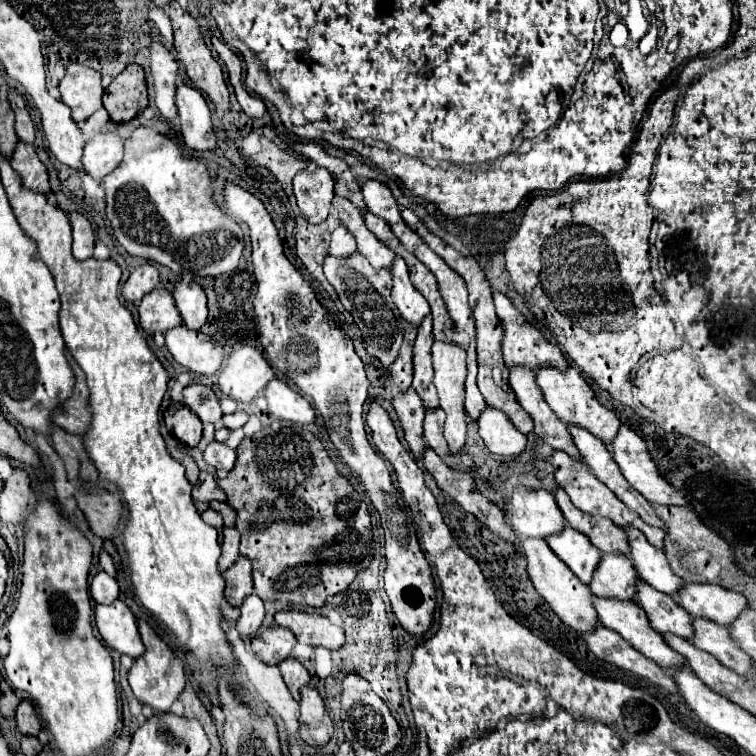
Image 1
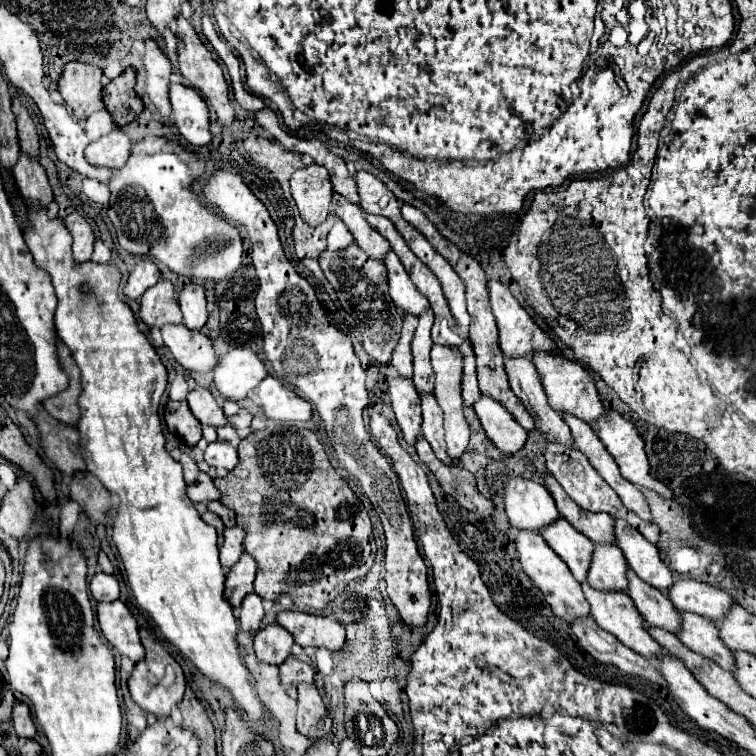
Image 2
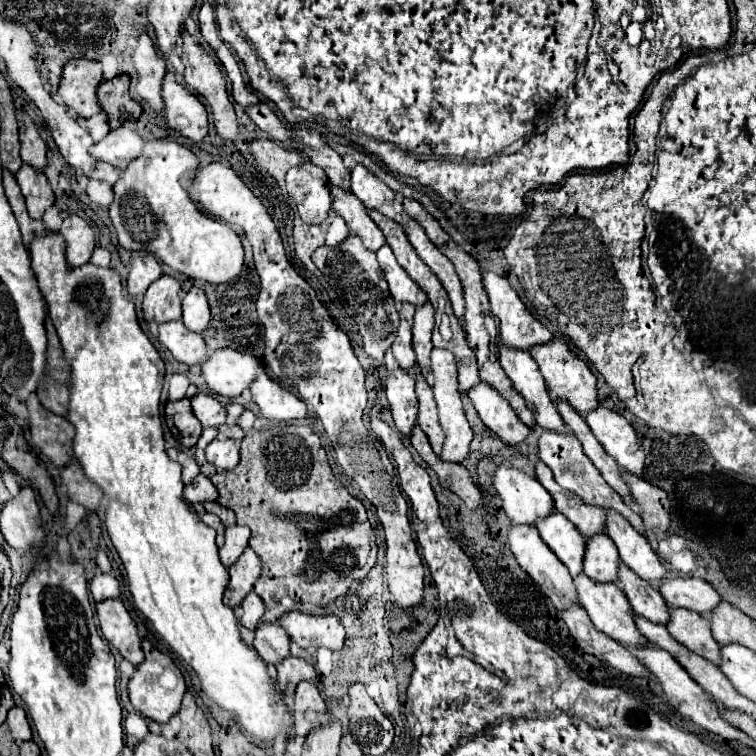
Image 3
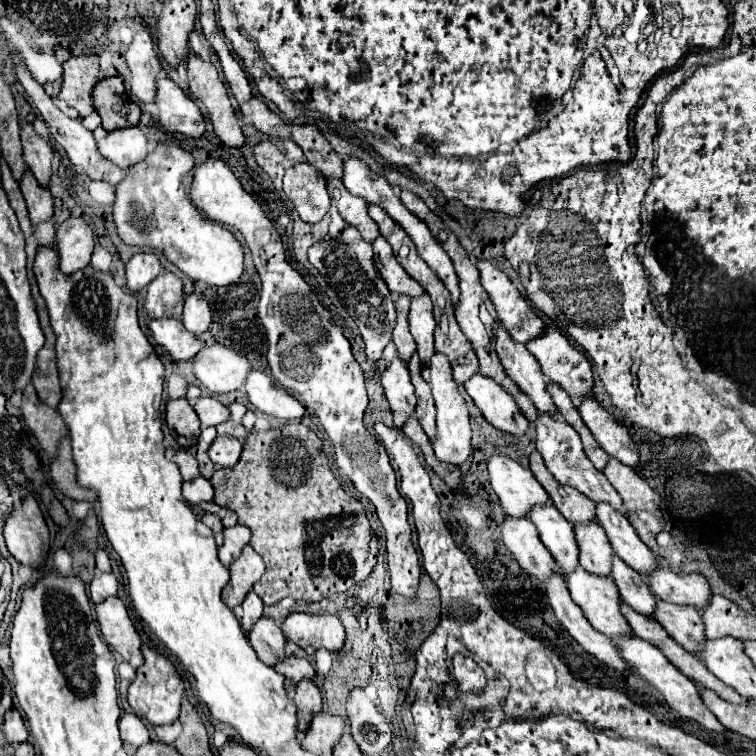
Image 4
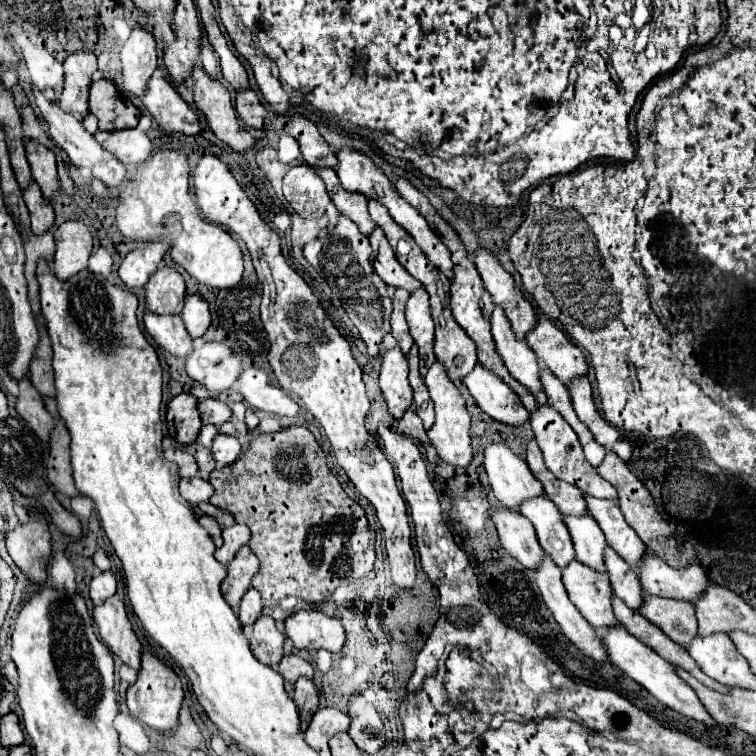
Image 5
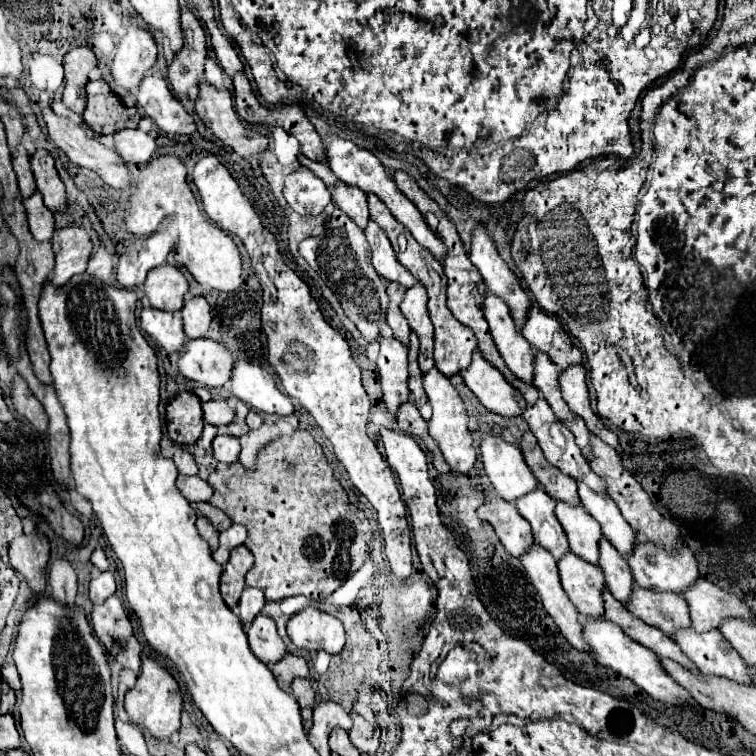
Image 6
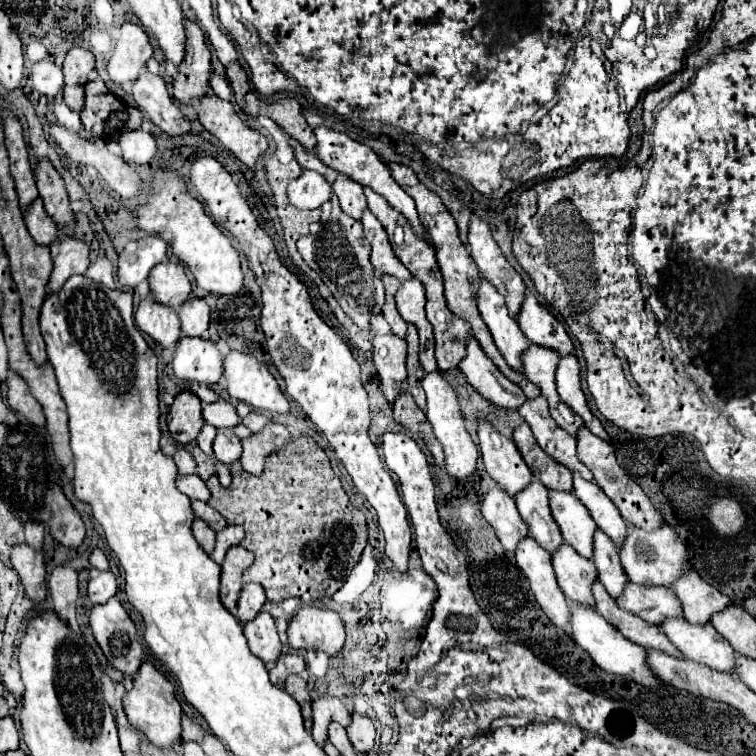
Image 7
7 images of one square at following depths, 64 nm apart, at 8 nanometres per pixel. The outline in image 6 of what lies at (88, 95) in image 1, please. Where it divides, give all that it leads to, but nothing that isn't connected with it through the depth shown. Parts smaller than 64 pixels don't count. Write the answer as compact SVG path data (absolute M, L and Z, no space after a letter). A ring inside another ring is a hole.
M74 48L64 56L66 88L62 102L68 110L82 114L86 108L86 84L88 74L96 66L96 56L90 48Z

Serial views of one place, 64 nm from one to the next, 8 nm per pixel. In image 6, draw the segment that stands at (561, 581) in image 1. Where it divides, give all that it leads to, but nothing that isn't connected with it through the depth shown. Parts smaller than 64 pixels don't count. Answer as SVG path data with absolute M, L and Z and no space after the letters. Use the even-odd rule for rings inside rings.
M492 498L478 510L480 518L490 522L502 542L502 546L514 556L520 558L528 548L532 548L532 528L520 516L514 502L506 502L500 498Z

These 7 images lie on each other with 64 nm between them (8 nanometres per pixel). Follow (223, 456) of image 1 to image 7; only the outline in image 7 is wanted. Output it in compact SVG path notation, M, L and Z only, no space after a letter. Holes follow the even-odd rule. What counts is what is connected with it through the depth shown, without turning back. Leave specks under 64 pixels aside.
M218 432L218 436L214 438L214 456L222 462L222 464L232 464L240 458L242 454L242 444L238 438L230 438L224 432Z

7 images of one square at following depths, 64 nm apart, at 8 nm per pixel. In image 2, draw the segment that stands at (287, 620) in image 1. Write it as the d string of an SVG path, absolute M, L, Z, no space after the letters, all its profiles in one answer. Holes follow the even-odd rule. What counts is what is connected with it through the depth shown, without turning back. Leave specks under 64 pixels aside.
M286 610L278 612L276 620L294 636L296 644L304 648L324 646L328 650L340 650L344 644L344 626L326 616Z

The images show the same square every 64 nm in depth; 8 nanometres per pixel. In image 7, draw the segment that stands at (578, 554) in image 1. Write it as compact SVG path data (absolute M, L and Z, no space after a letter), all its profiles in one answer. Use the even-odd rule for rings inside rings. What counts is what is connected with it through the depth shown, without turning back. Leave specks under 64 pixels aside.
M534 480L514 500L522 520L528 524L528 536L534 538L544 550L554 554L560 548L560 544L564 544L564 538L556 520L550 514L548 490L544 488L544 484Z

